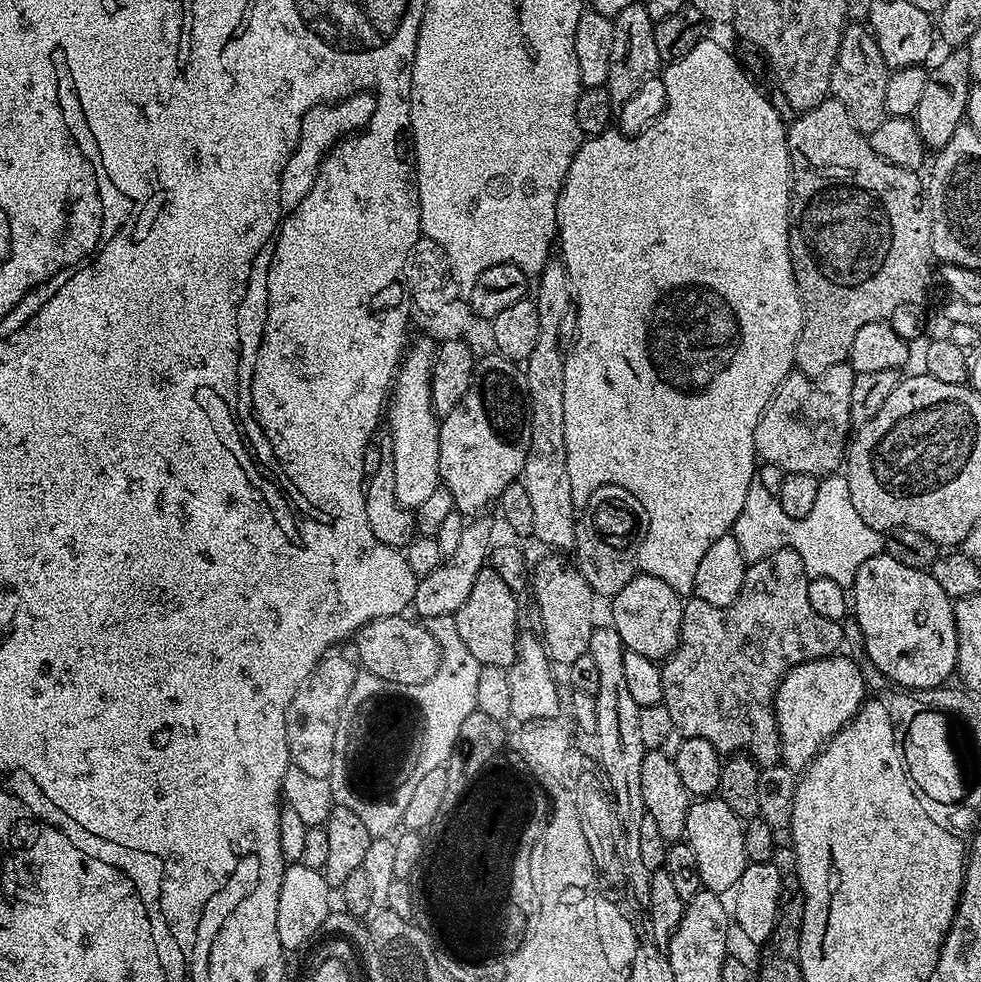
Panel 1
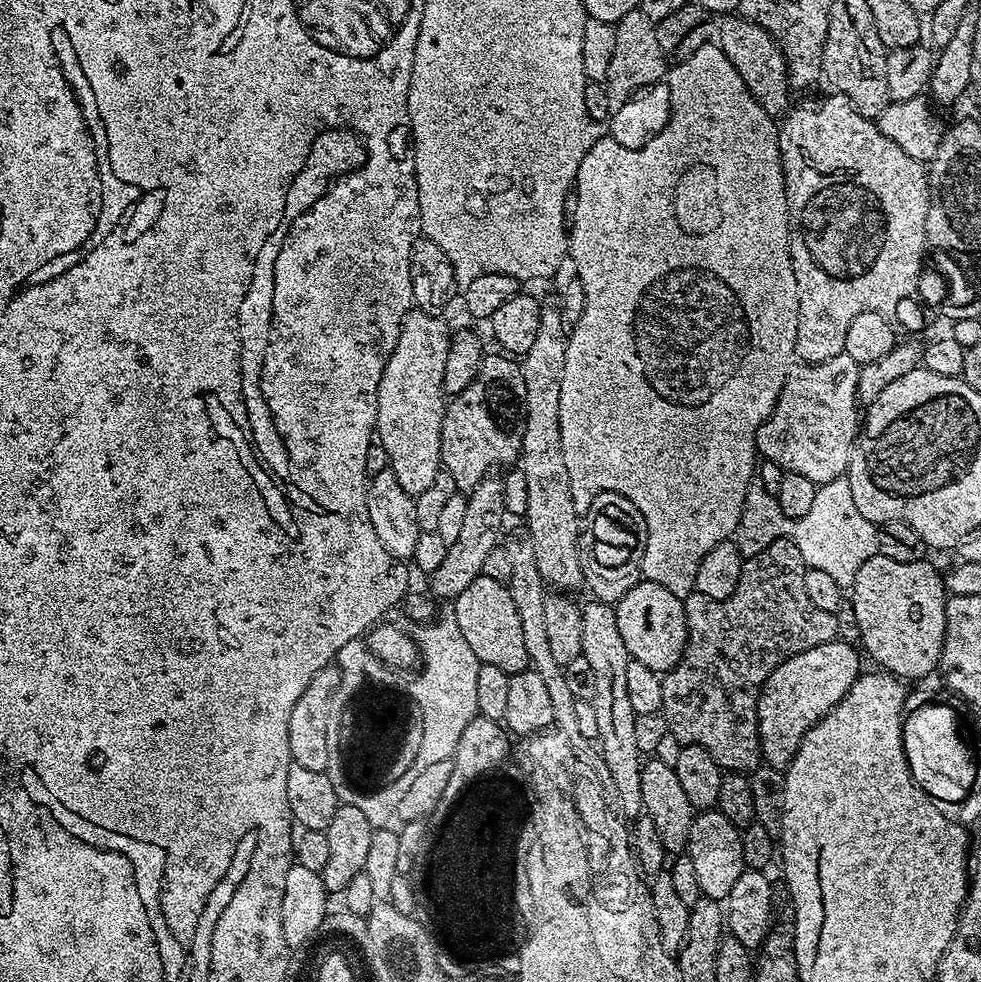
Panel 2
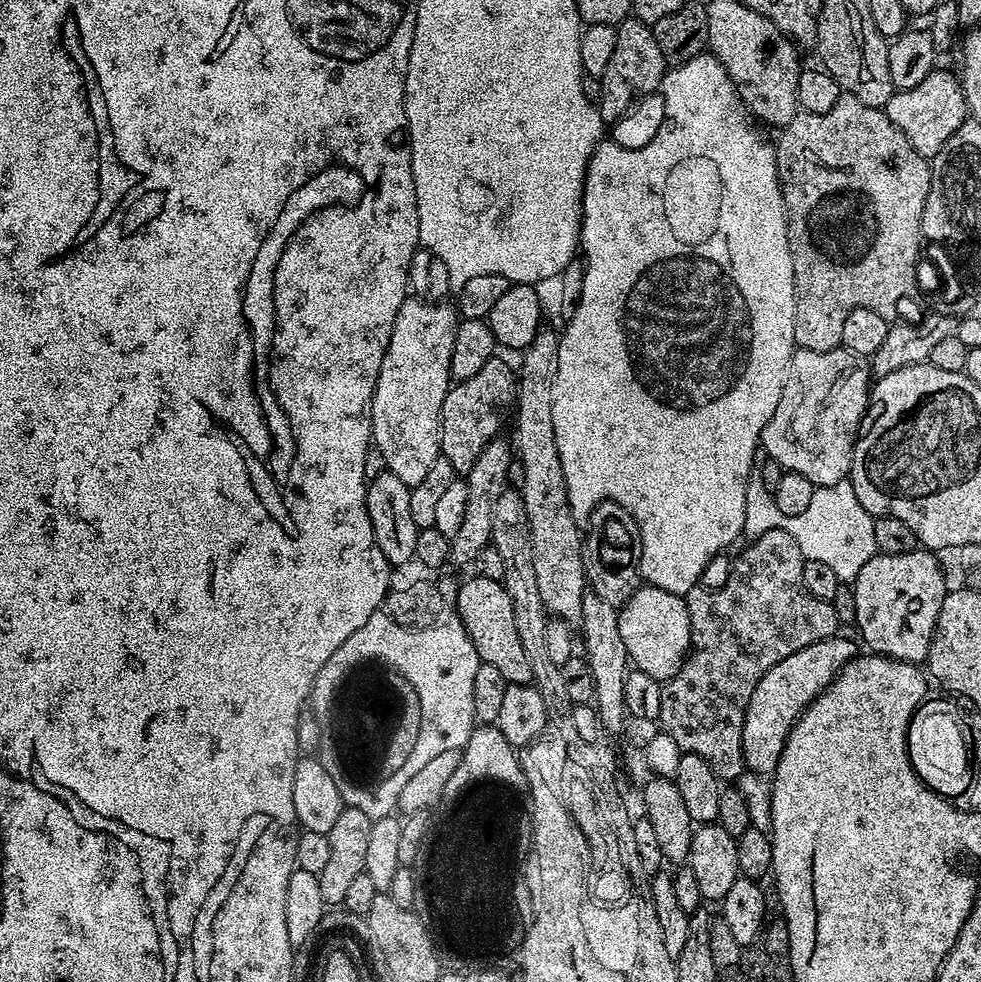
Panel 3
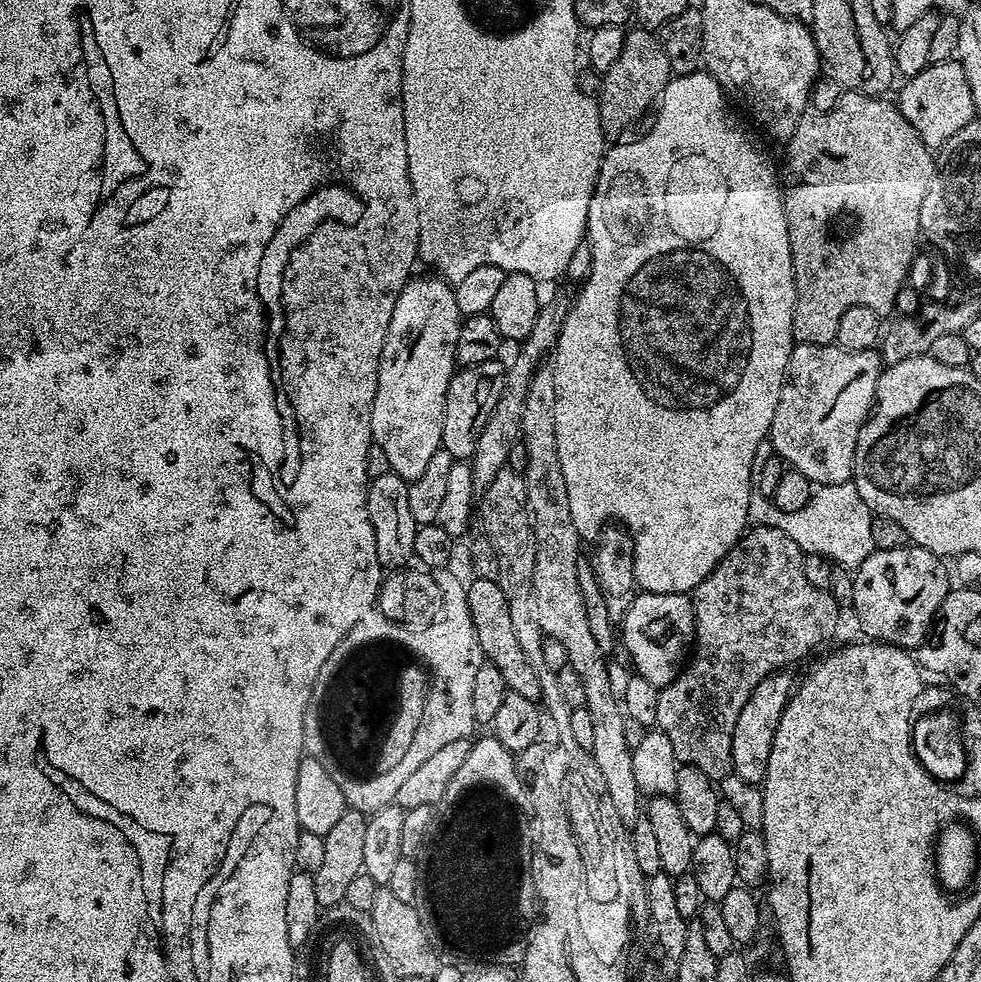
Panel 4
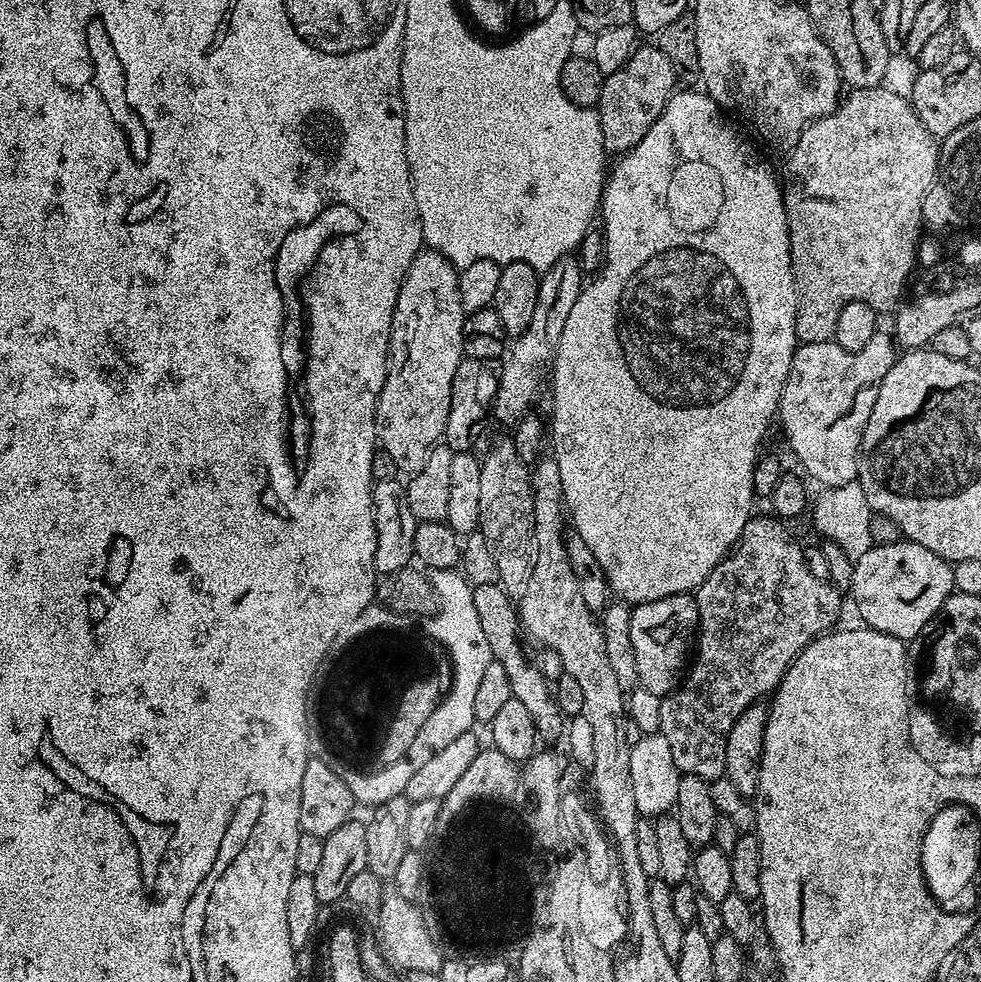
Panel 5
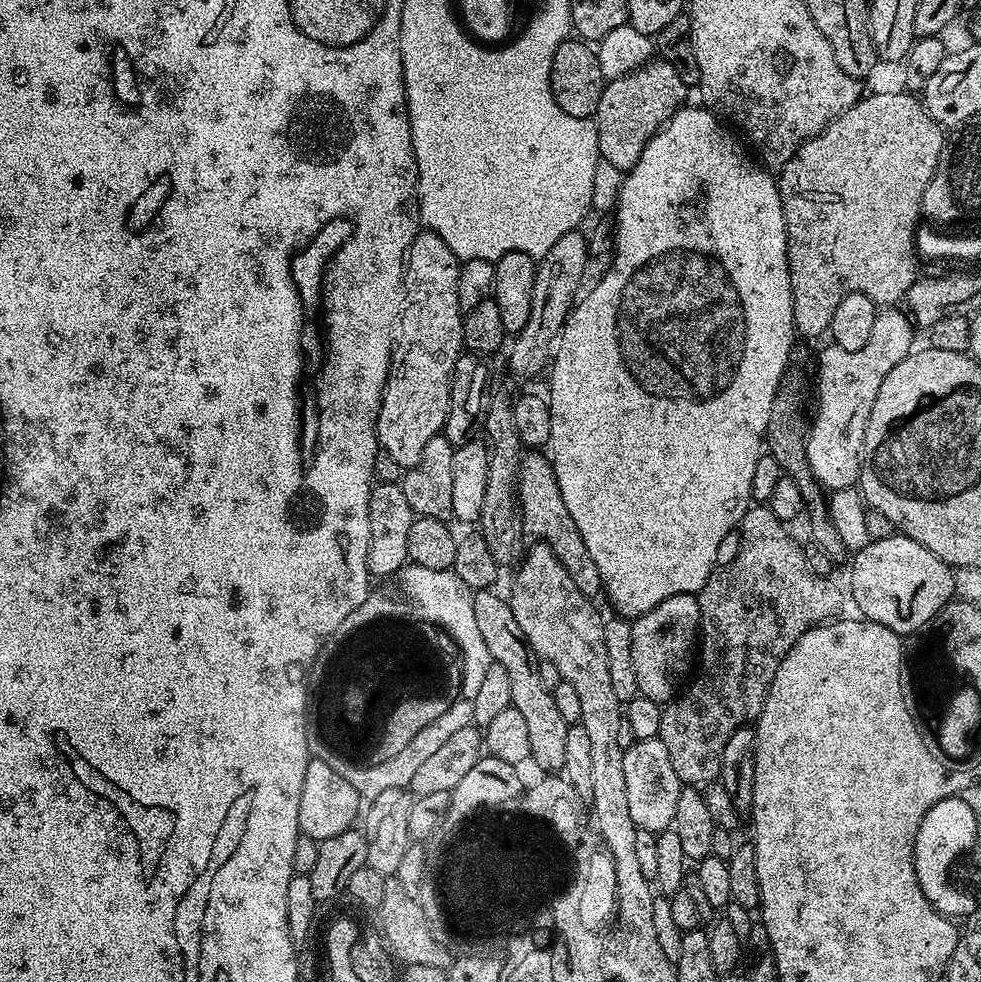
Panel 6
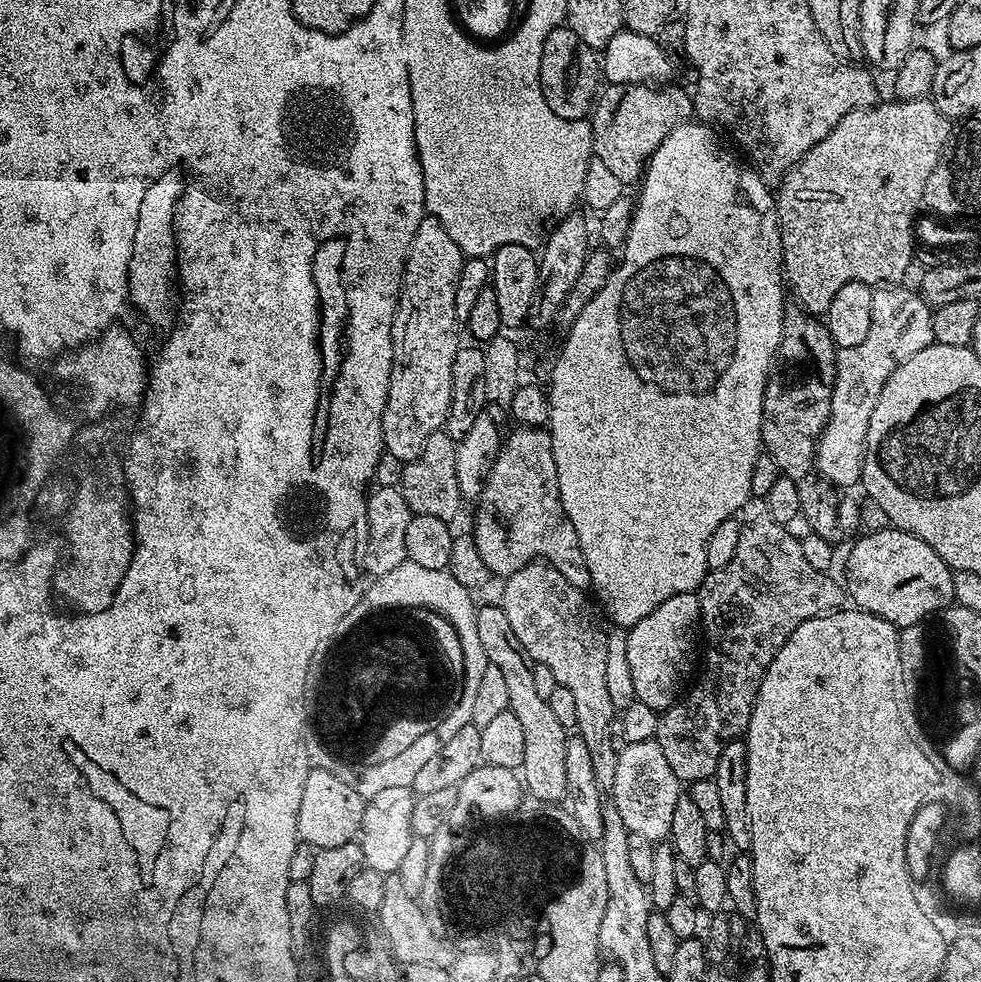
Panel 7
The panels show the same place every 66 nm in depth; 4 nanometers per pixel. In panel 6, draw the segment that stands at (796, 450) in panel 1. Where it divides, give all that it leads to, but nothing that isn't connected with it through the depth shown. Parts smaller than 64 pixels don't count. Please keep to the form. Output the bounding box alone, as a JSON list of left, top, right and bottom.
[804,306,913,492]

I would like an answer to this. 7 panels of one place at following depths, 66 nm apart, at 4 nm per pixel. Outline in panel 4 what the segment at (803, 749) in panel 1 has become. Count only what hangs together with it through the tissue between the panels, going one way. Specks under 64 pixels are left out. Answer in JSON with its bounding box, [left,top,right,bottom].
[732,670,794,786]

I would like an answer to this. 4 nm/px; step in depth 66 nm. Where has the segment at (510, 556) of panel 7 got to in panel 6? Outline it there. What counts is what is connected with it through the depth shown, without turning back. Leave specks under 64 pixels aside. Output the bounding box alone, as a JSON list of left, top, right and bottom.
[516,450,604,598]

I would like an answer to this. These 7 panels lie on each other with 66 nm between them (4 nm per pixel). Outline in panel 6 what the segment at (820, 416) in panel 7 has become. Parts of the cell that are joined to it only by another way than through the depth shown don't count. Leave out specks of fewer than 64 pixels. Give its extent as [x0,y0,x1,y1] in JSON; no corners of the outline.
[766,366,848,562]

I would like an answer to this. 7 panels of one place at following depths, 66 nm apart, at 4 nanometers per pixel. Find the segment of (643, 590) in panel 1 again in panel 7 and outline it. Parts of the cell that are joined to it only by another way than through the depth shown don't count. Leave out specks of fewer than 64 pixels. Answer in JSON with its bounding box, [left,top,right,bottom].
[626,594,702,712]

